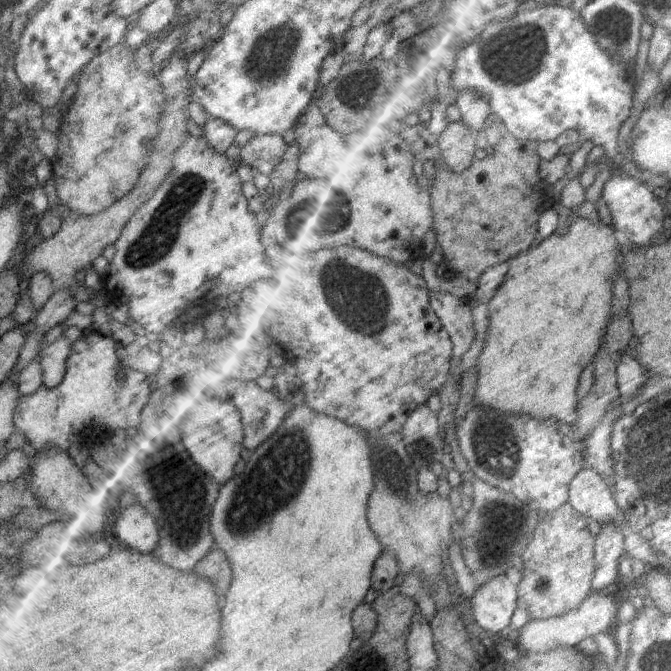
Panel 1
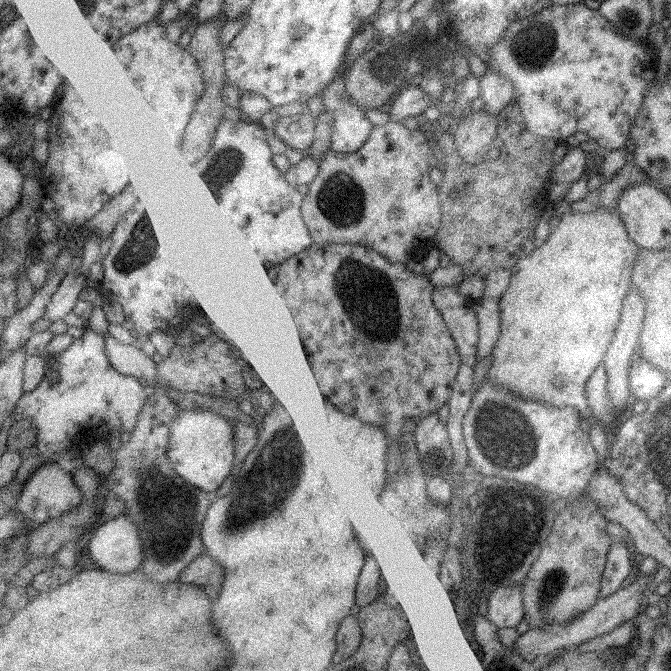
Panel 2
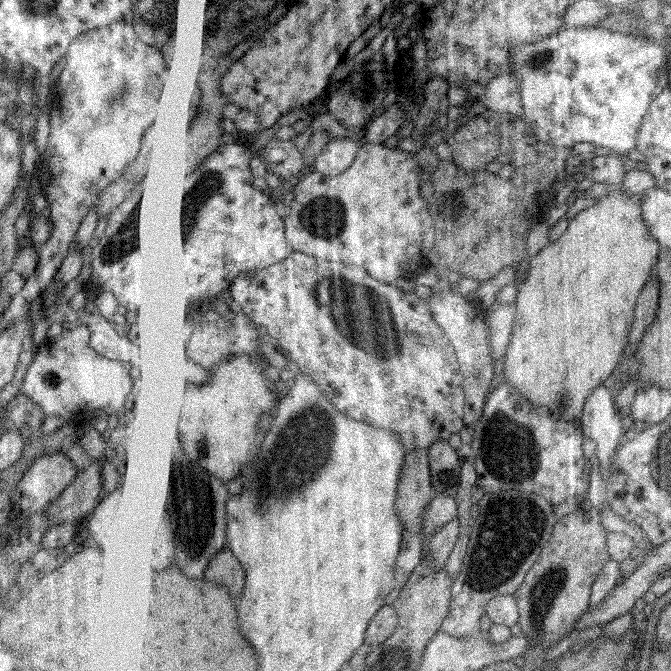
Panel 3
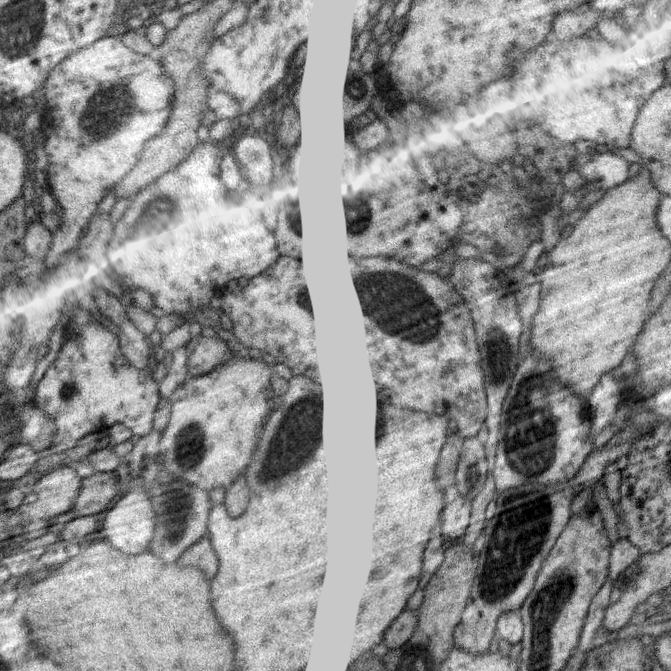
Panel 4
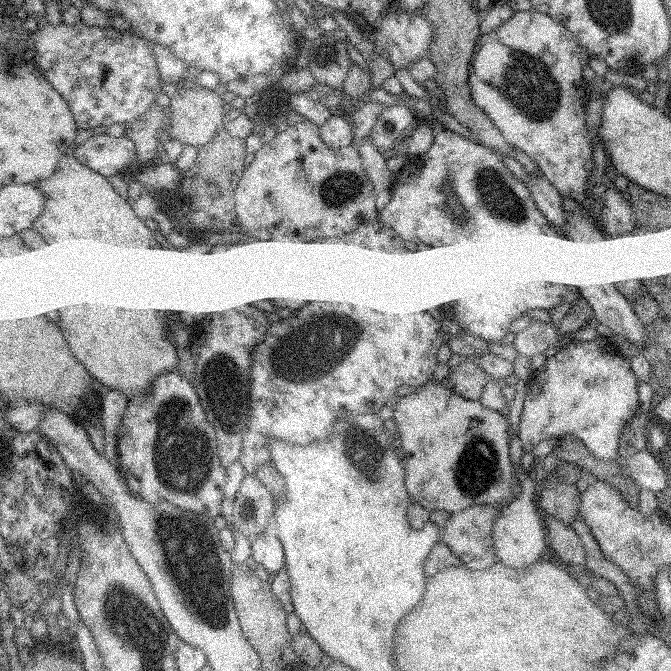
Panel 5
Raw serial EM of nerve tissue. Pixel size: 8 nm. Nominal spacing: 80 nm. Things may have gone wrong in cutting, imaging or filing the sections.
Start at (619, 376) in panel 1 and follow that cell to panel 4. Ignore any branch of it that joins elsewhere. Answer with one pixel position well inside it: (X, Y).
(670, 401)

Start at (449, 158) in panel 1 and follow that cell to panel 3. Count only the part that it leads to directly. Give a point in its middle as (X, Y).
(475, 147)

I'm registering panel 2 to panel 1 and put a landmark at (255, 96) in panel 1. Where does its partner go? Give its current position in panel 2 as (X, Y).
(282, 76)

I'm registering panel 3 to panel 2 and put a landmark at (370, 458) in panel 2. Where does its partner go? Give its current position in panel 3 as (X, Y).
(377, 468)

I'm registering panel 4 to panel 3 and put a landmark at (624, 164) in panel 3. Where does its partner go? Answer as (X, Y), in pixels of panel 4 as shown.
(627, 165)

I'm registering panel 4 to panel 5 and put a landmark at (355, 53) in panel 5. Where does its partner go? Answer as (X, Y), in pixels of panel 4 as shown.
(292, 81)

